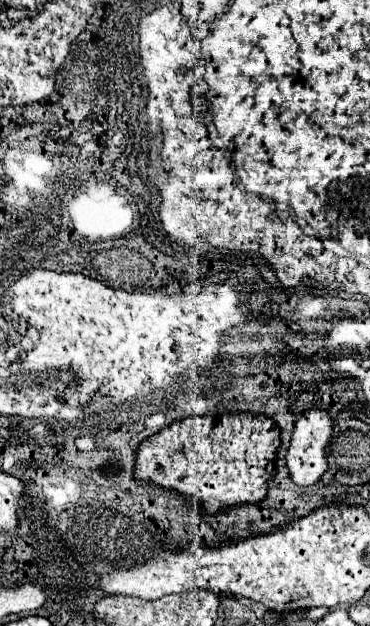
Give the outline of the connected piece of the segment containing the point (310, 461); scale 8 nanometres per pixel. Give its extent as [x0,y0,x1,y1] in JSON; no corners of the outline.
[287,408,333,486]

